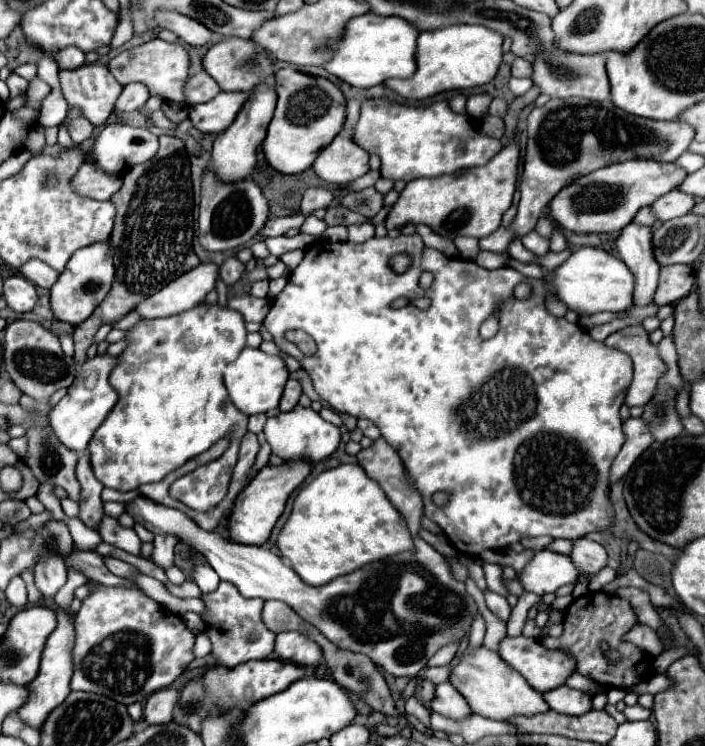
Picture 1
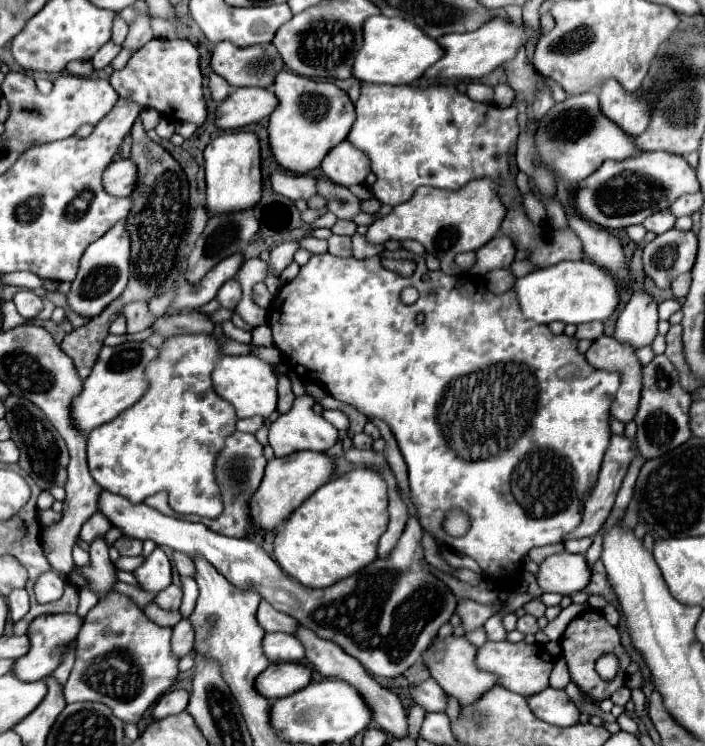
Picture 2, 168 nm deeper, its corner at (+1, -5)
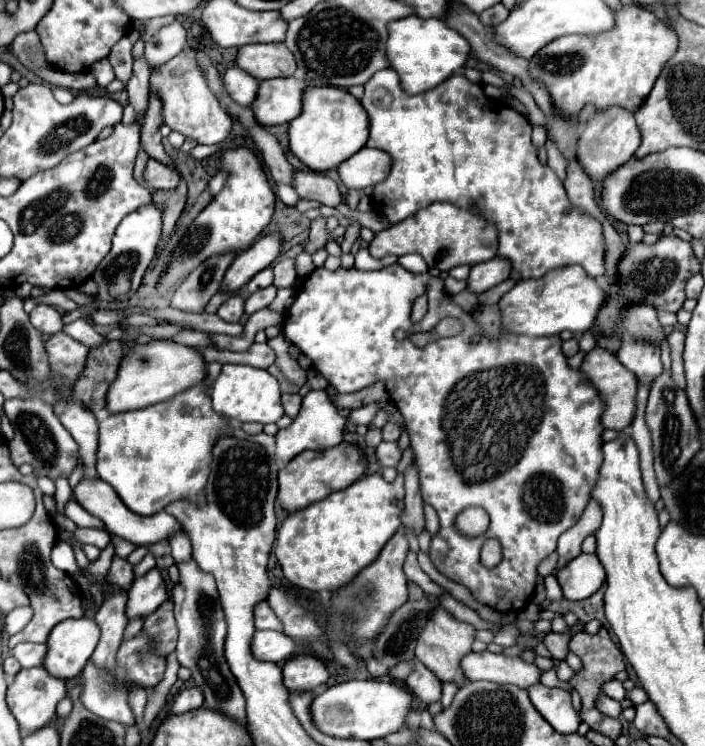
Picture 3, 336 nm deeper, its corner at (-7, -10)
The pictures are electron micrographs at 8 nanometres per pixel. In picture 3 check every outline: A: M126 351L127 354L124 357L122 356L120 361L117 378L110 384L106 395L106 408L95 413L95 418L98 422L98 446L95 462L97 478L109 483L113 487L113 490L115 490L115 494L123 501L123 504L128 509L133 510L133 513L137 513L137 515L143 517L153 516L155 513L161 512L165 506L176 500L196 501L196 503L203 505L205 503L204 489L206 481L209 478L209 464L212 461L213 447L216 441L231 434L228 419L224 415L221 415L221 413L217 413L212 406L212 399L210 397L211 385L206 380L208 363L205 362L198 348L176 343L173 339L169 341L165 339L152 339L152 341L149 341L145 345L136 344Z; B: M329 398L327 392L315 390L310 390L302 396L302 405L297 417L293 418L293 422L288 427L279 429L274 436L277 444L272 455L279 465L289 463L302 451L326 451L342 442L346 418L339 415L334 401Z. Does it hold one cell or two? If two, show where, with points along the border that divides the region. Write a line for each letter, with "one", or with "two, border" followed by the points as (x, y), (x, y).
A: two, border (205, 380), (200, 380), (166, 400), (142, 408), (121, 413), (111, 413), (105, 408)
B: one

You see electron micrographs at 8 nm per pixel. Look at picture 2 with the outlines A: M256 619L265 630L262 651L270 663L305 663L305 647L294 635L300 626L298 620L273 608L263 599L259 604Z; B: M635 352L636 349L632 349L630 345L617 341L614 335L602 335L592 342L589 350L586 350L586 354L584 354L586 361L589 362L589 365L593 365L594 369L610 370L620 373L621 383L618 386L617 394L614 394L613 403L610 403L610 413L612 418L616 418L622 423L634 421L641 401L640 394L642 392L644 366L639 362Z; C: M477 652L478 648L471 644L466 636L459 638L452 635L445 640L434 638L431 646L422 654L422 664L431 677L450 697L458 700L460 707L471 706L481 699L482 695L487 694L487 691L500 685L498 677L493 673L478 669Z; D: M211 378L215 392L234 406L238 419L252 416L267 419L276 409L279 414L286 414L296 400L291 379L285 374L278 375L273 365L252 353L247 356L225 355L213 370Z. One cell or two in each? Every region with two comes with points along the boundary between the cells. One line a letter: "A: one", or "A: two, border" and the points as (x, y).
A: two, border (265, 633), (281, 631), (293, 635)
B: one
C: one
D: two, border (278, 375), (277, 392), (277, 408)

